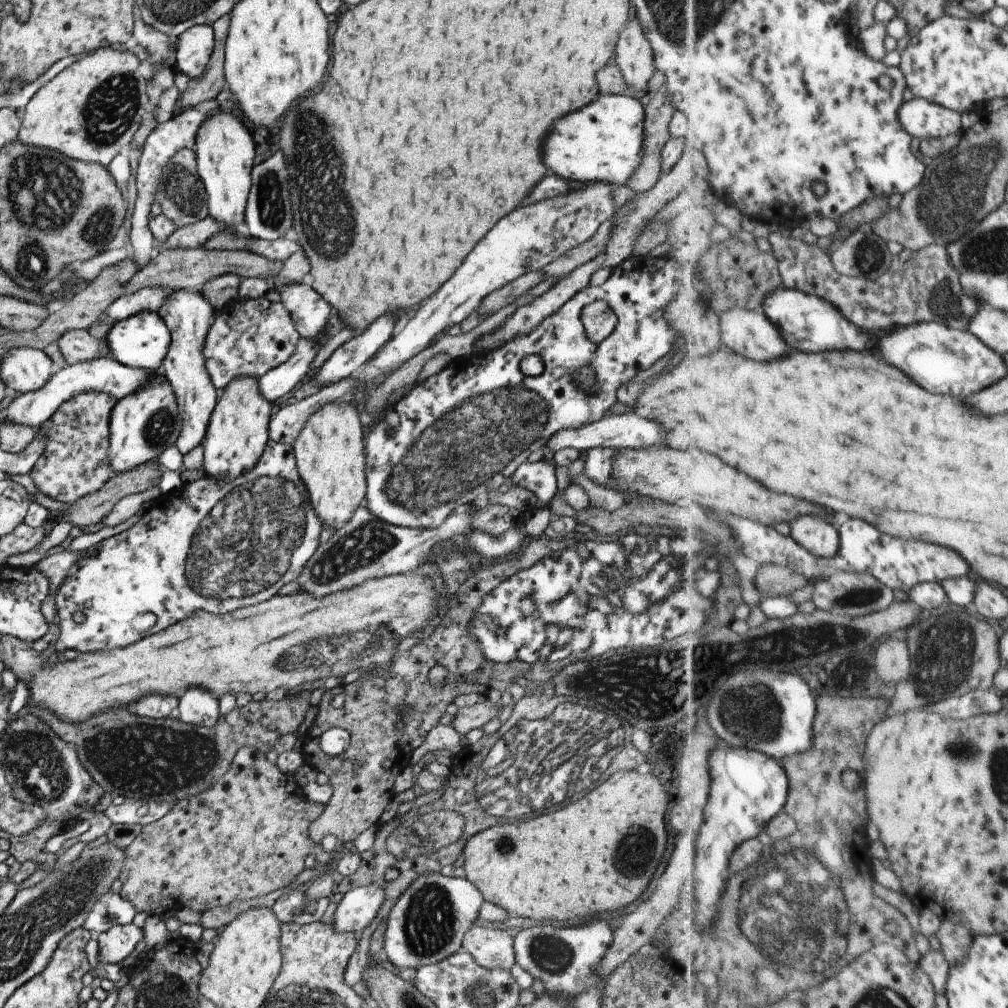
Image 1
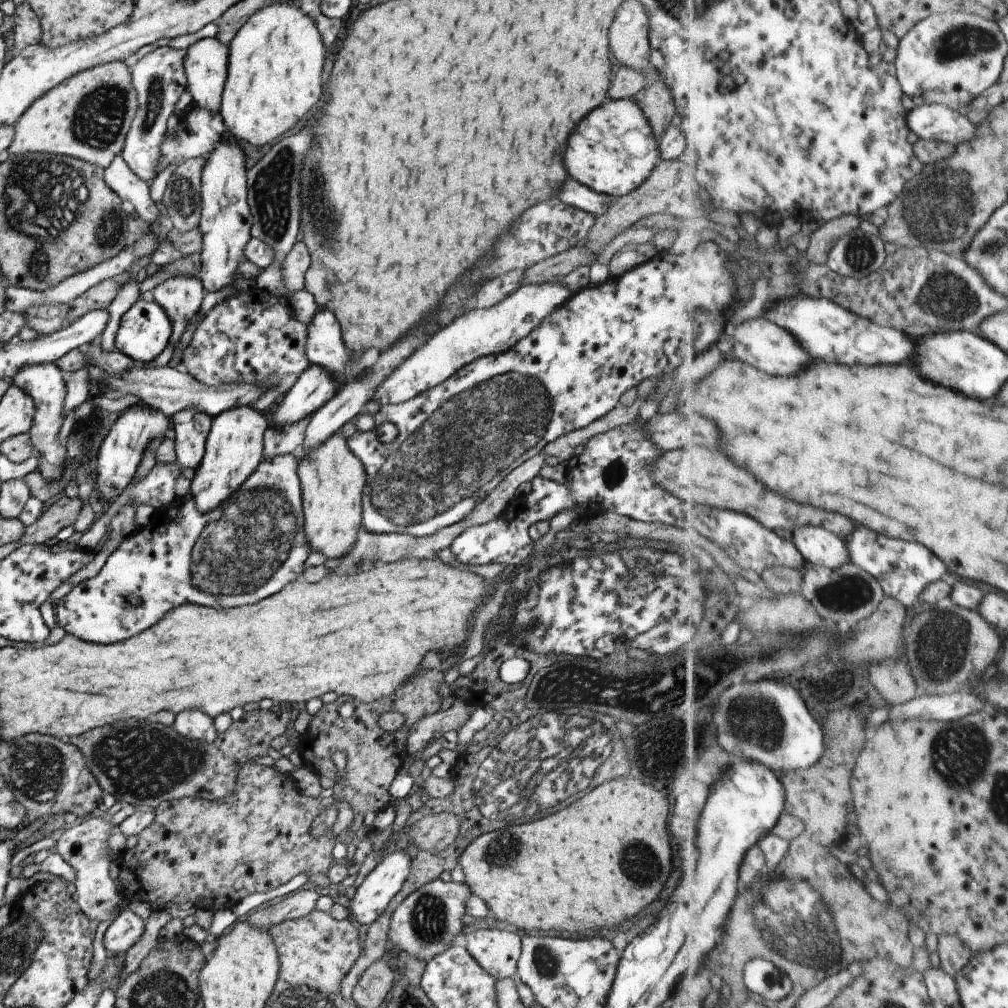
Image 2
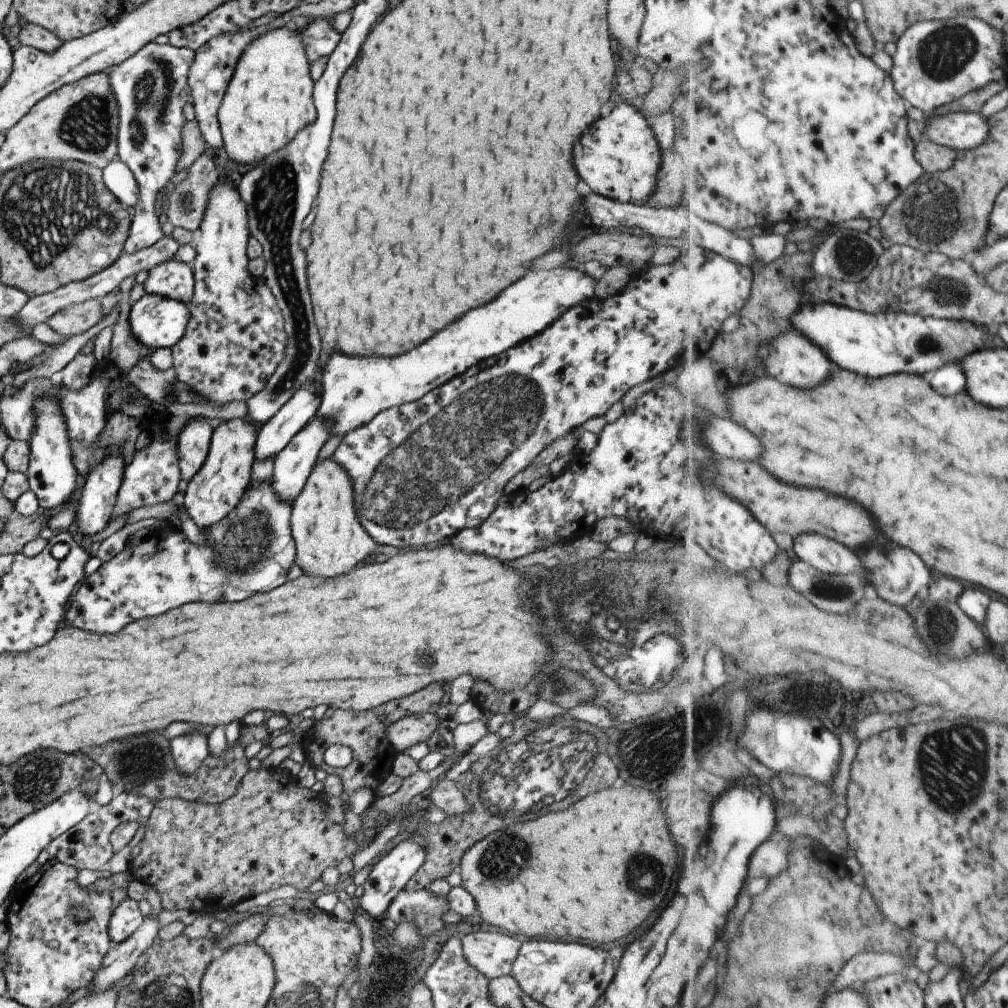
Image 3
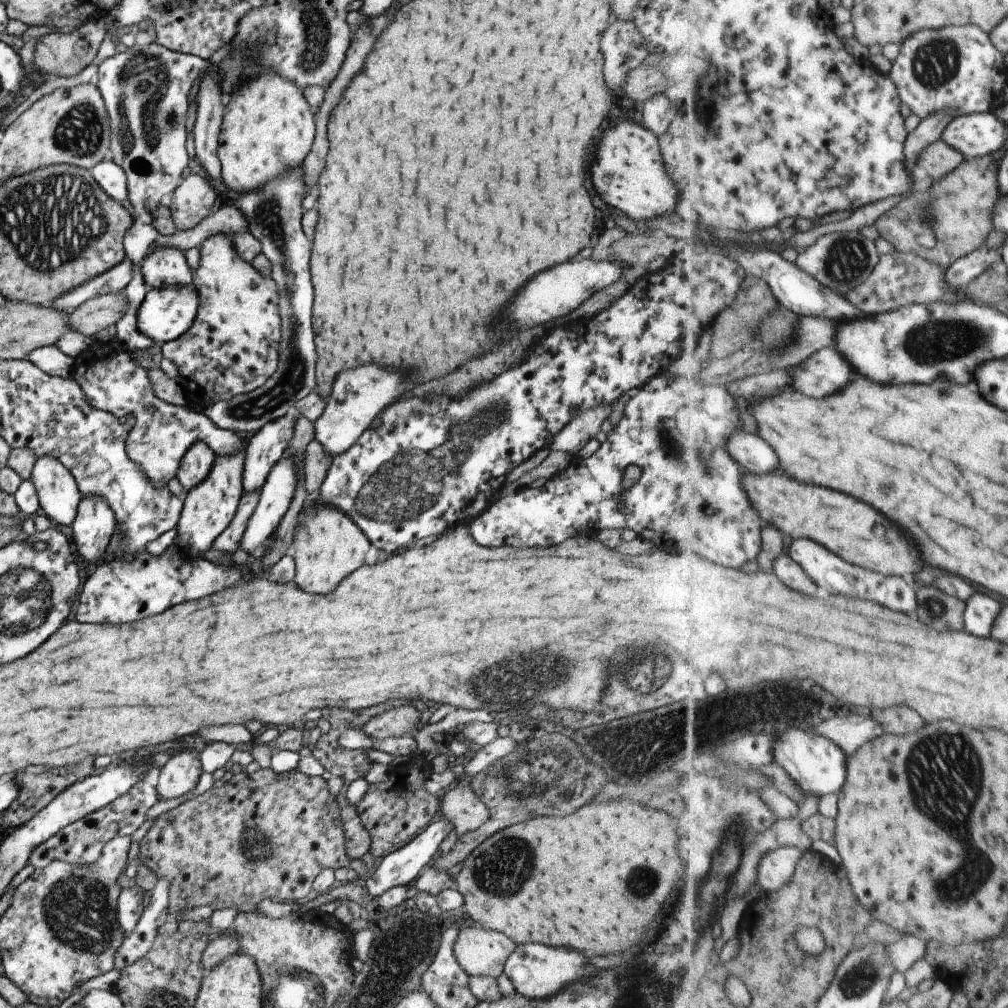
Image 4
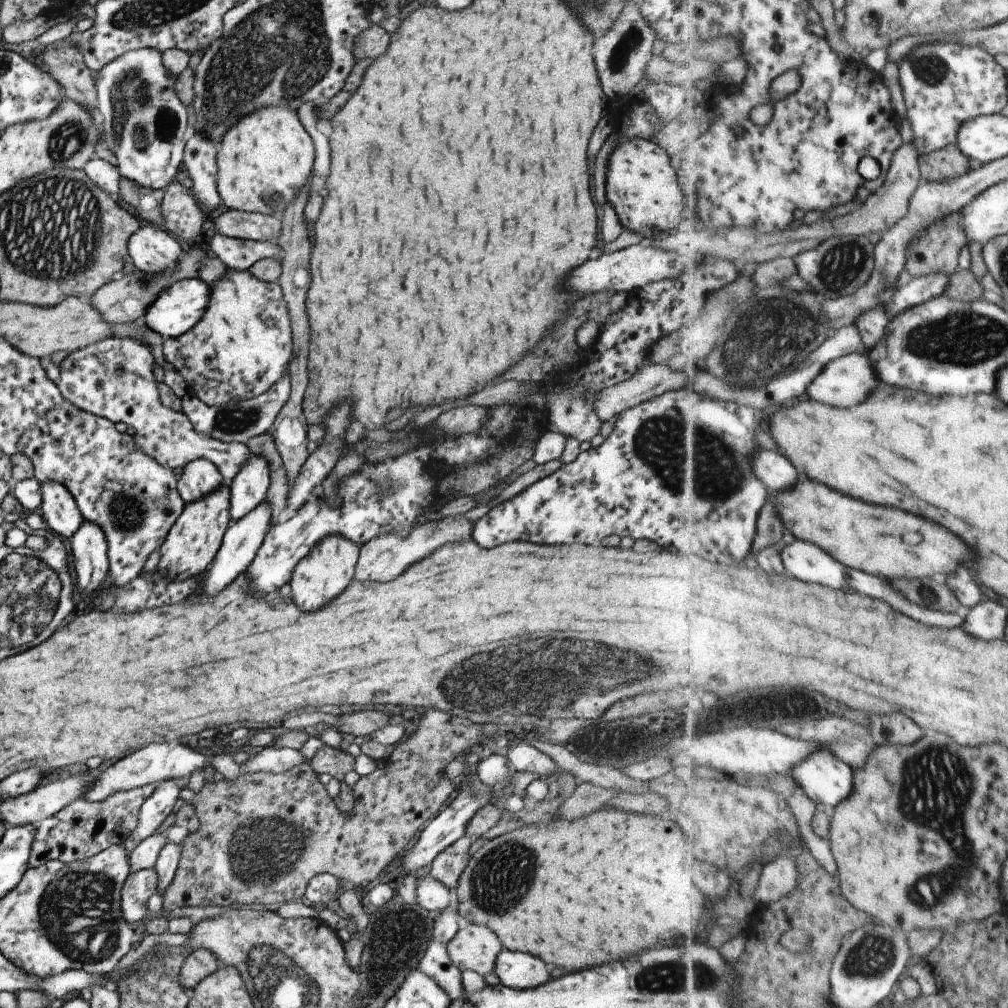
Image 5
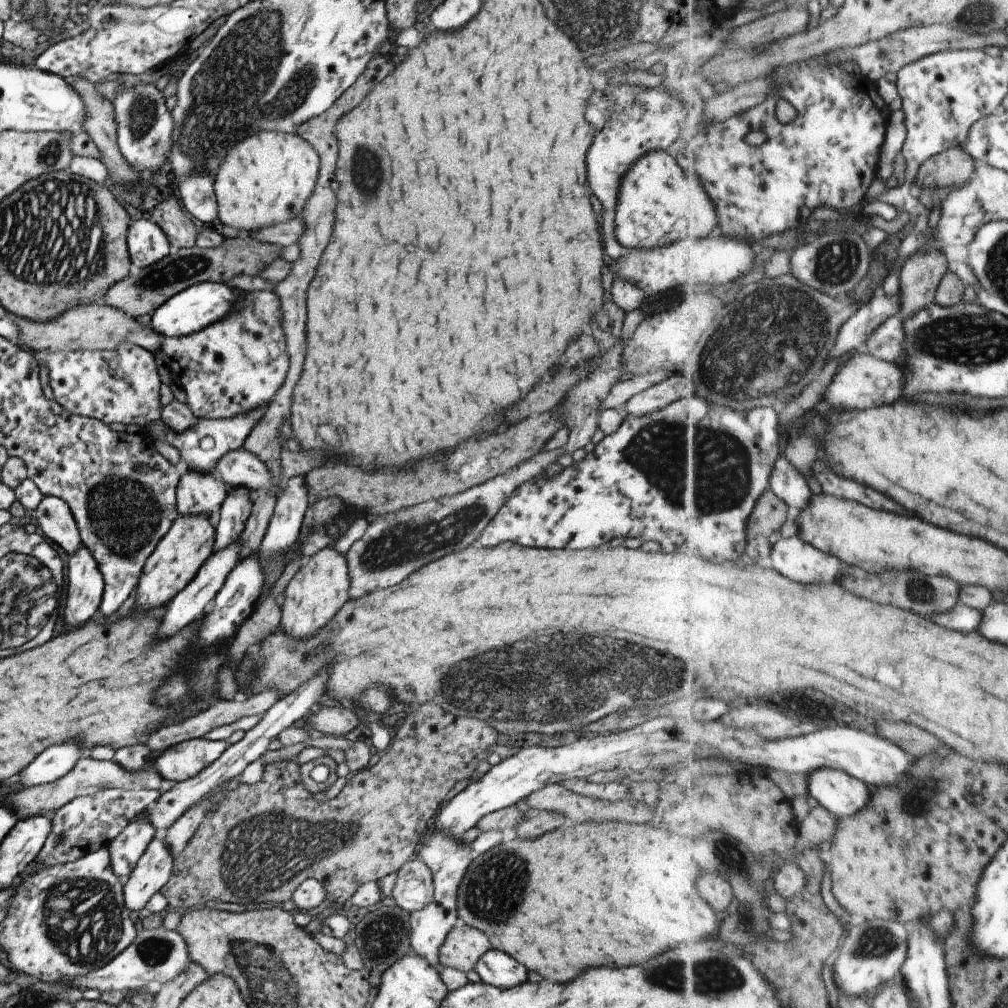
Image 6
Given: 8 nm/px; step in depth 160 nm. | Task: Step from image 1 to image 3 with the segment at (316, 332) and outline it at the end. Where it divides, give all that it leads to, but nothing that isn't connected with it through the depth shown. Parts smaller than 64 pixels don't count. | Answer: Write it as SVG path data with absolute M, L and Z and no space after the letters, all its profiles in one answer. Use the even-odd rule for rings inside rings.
M556 267L554 270L534 270L508 286L494 302L488 302L486 306L480 306L476 310L466 312L454 326L446 326L446 330L438 332L434 338L430 338L426 344L396 356L396 358L382 358L382 356L360 356L350 358L346 354L332 353L323 368L321 405L318 409L318 416L328 419L333 424L331 435L346 436L358 427L368 424L379 412L388 410L390 407L400 406L414 402L428 394L431 390L442 386L450 378L466 372L472 366L485 361L490 357L497 357L505 350L518 346L525 340L541 333L547 326L550 326L557 318L566 312L566 309L581 303L594 296L596 281L586 273L577 269Z

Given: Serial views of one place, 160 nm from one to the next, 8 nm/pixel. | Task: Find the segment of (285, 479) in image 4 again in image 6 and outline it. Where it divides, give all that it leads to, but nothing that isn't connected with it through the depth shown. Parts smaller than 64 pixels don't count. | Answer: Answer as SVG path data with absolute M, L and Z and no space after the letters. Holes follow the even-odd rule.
M240 540L232 543L230 546L214 551L210 558L201 566L192 582L181 590L167 606L166 614L161 619L160 636L172 636L180 628L190 624L190 620L197 620L211 606L216 598L217 592L224 584L229 572L239 563L241 542Z

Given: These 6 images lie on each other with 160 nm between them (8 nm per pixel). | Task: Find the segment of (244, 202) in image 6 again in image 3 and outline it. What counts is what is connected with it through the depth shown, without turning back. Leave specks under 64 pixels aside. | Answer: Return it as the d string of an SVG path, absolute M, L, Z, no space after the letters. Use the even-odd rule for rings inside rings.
M292 25L268 29L256 35L245 46L217 112L223 147L230 159L239 164L261 162L276 149L281 149L292 141L300 128L314 122L317 108L313 101L315 82L310 74L310 65L303 38Z

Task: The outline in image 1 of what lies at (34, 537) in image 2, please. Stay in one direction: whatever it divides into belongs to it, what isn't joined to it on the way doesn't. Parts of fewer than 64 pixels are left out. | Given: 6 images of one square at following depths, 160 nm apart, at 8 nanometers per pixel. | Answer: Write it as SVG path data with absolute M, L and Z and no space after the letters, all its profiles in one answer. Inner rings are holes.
M158 460L142 463L140 466L126 472L115 473L98 492L79 498L75 503L71 504L72 506L68 511L60 512L55 521L66 519L72 524L82 526L87 530L97 528L101 525L102 518L112 512L114 506L120 502L120 499L128 496L128 494L142 494L142 492L158 486L163 473L164 470Z

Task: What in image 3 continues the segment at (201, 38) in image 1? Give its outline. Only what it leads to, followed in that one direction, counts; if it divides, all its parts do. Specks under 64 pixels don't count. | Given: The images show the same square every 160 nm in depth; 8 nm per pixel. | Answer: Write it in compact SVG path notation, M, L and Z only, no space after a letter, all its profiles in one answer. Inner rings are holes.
M290 11L289 13L284 13L281 18L274 20L274 22L256 27L251 32L223 34L211 38L205 45L202 45L200 49L195 51L195 57L192 61L187 81L191 88L191 102L195 108L195 119L197 120L202 136L209 147L220 148L223 146L223 136L219 127L217 112L224 93L228 88L236 63L240 58L241 52L245 49L245 46L248 46L248 43L256 35L259 35L268 29L292 25L292 21L290 21L291 18L298 15L298 12Z

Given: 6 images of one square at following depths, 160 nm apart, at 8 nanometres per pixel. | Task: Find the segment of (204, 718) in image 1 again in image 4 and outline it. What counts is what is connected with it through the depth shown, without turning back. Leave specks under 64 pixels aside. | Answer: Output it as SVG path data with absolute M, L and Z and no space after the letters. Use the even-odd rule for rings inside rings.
M184 749L174 752L162 761L160 780L156 785L157 801L167 801L195 790L201 774L197 750Z

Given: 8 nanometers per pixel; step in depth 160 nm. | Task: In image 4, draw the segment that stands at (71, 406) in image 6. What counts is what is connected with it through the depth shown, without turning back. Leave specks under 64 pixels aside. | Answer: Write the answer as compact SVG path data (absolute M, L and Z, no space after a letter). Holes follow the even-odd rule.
M102 346L98 350L90 348L74 360L71 378L79 382L82 392L95 409L112 413L116 418L128 414L135 416L136 424L126 437L126 455L140 466L150 482L154 482L154 488L167 486L176 477L184 454L196 442L204 442L215 456L245 452L247 446L242 438L230 430L214 426L198 406L190 406L190 398L187 398L185 406L167 404L156 398L148 370L142 368L130 352L114 352L110 346Z

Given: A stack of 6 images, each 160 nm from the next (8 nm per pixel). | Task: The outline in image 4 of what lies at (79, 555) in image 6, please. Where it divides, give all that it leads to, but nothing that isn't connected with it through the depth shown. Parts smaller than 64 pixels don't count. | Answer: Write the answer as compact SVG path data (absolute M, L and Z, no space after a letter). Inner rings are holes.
M90 495L89 497L81 497L77 513L73 523L71 524L72 536L76 543L78 552L89 563L101 562L100 556L108 549L110 539L117 527L114 511L107 505L107 502L98 495Z

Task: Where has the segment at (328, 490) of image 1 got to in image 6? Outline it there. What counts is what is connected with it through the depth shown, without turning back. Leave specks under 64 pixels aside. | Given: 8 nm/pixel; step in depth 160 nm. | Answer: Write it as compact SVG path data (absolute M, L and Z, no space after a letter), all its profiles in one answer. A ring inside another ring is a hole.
M323 548L302 560L301 567L285 588L280 628L296 641L305 641L320 630L349 599L349 566L345 554Z

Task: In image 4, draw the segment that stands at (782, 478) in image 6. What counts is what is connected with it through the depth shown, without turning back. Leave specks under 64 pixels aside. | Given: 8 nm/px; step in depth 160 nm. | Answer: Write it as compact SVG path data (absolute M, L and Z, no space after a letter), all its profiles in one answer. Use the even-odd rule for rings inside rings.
M750 428L736 431L731 436L727 449L746 471L764 474L780 466L776 450L762 436L754 434L754 428L752 432Z

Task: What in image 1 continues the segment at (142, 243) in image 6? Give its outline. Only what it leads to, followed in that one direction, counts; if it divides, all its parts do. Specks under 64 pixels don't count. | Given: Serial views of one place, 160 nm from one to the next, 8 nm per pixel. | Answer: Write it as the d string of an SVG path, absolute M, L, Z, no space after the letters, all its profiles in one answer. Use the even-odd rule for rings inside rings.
M187 289L170 292L166 304L157 312L171 334L168 354L160 370L172 385L183 420L183 427L175 444L183 455L203 444L214 407L219 399L219 390L212 384L207 373L205 365L207 360L203 353L207 334L213 325L213 312L213 308L200 292Z

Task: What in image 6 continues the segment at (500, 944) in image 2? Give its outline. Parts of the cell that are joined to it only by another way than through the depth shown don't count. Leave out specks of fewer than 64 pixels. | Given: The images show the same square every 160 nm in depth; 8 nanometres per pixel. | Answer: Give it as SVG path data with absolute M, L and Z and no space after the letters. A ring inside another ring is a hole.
M458 923L442 943L439 961L442 968L452 967L467 973L475 970L478 959L491 948L490 939L486 934Z

